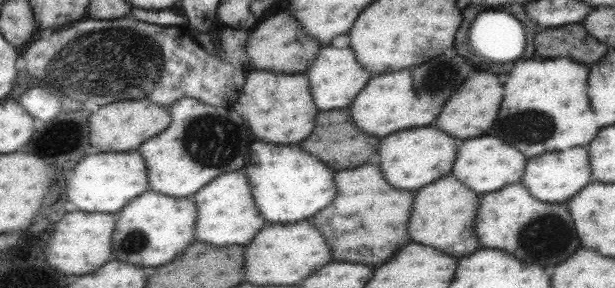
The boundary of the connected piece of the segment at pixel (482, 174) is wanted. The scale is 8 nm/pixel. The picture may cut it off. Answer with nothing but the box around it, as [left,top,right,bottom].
[452,135,526,194]

